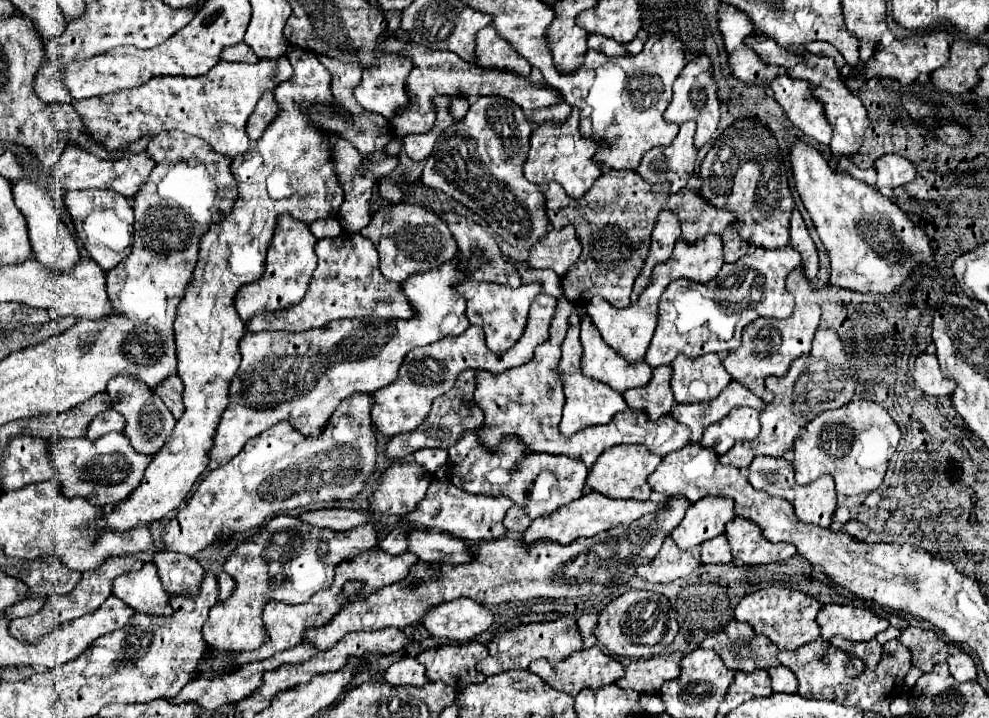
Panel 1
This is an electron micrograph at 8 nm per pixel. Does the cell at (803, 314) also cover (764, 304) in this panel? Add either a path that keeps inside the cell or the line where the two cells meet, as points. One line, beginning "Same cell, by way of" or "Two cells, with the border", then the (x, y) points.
Two cells, with the border (742, 337), (743, 328), (757, 318), (785, 319), (789, 318), (793, 313), (795, 301), (793, 295), (787, 292), (785, 286), (787, 276), (793, 271)

